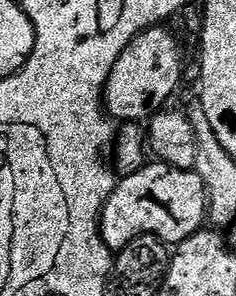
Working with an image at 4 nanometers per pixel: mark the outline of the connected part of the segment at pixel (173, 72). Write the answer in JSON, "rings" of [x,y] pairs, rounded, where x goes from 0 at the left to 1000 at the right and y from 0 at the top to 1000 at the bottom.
{"rings":[[[678,84],[665,91],[640,91],[627,105],[602,105],[585,125],[564,135],[542,159],[513,179],[513,193],[496,193],[496,206],[479,220],[479,233],[462,247],[462,260],[453,264],[453,294],[436,307],[436,358],[458,389],[470,392],[475,402],[500,409],[508,419],[525,416],[585,416],[593,409],[623,409],[640,399],[640,392],[665,385],[674,375],[695,372],[712,358],[708,348],[725,334],[725,318],[737,314],[742,304],[758,294],[758,277],[775,267],[775,159],[758,149],[758,132],[737,118],[725,105],[703,105],[703,88]]]}

